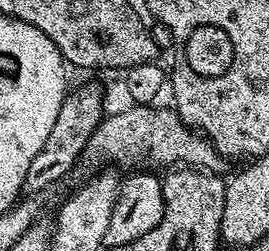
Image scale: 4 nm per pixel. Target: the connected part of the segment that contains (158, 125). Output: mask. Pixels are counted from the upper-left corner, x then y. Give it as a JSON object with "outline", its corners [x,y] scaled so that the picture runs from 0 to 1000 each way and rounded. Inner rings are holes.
{"outline":[[[491,414],[487,434],[472,434],[461,450],[428,450],[401,462],[361,506],[361,522],[331,554],[323,594],[305,618],[312,645],[327,641],[338,657],[383,657],[368,665],[398,665],[416,641],[428,657],[502,657],[487,665],[517,665],[528,641],[550,641],[561,657],[636,657],[621,665],[706,665],[743,681],[766,681],[803,697],[825,693],[836,657],[833,629],[818,625],[784,566],[755,542],[751,530],[721,518],[710,502],[684,490],[669,474],[665,454],[647,430],[591,434],[576,418],[509,418]]]}

